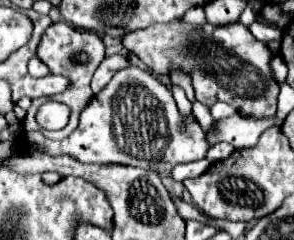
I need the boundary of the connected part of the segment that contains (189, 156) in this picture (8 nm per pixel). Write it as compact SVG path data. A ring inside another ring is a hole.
M125 68L119 70L111 82L91 98L87 108L81 112L79 126L63 140L49 140L41 132L29 132L25 136L25 146L31 146L35 150L41 150L49 156L61 156L67 154L83 164L125 164L125 166L137 166L143 170L153 170L153 172L171 172L177 164L185 162L195 162L205 158L209 150L209 142L205 138L205 132L201 130L199 122L195 118L183 118L169 88L151 76L149 72L141 68Z

